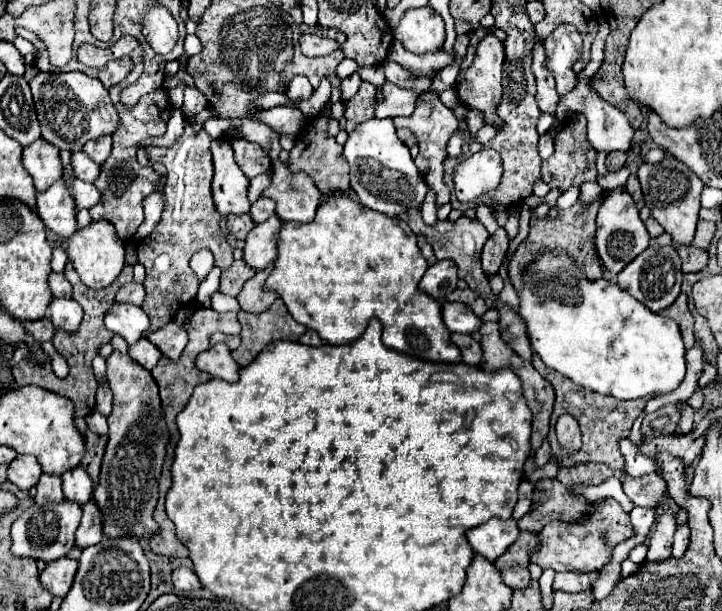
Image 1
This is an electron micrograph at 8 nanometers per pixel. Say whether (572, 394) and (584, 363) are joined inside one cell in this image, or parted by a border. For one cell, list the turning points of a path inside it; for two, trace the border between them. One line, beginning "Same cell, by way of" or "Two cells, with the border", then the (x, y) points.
Two cells, with the border (534, 354), (537, 354), (548, 368), (554, 369), (561, 375), (568, 377), (575, 385), (580, 385), (601, 395), (615, 397), (616, 400), (629, 400)

